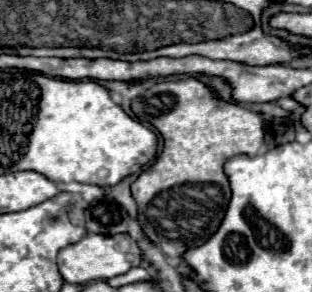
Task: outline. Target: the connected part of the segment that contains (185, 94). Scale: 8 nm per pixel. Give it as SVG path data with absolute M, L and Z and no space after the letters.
M197 78L153 84L131 104L137 118L151 122L165 138L165 148L151 168L131 184L139 206L139 226L169 258L181 260L189 248L205 244L219 228L231 188L223 164L237 154L257 154L263 146L263 120L255 110L225 102Z

